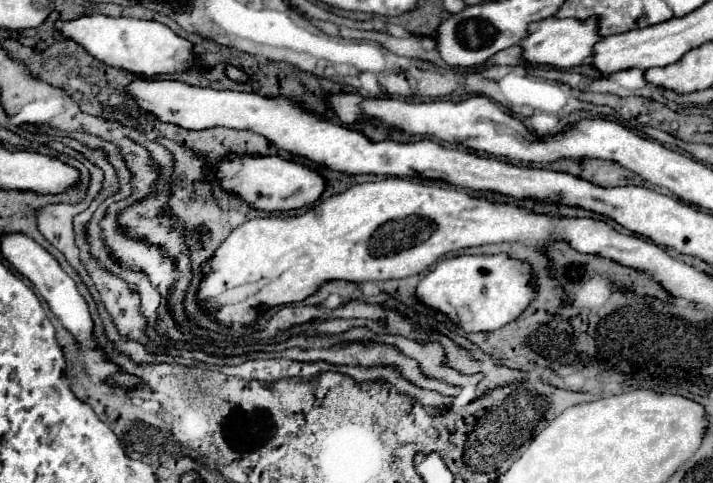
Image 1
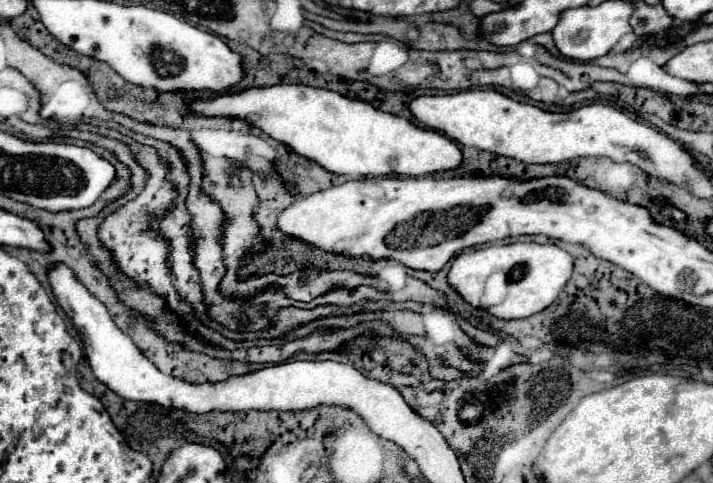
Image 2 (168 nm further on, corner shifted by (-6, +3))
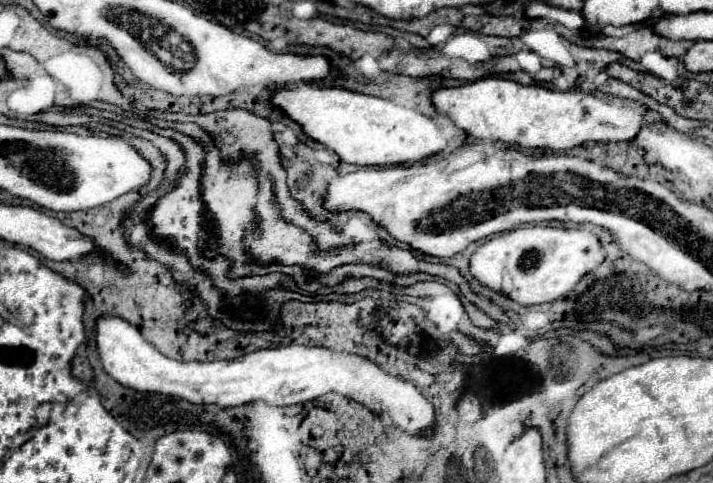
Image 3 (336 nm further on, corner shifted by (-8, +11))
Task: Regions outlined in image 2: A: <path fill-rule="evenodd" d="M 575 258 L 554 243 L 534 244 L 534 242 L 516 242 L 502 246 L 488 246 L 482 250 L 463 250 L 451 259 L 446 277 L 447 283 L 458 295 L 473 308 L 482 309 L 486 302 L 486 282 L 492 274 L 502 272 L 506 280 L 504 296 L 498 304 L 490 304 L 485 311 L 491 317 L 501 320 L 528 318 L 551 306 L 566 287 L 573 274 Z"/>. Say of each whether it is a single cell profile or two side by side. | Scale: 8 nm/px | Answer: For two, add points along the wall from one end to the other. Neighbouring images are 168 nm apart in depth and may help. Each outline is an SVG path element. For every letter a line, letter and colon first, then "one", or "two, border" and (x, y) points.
A: one

